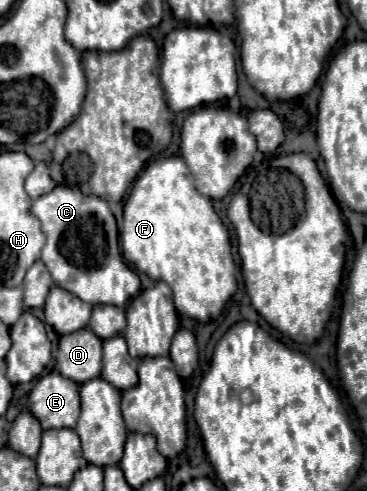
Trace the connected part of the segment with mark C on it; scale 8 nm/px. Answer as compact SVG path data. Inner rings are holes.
M56 186L48 196L34 200L30 212L40 220L46 236L40 258L60 288L80 296L88 304L112 306L126 306L132 296L140 292L138 274L120 254L116 220L106 200L98 196L84 196L78 188Z

